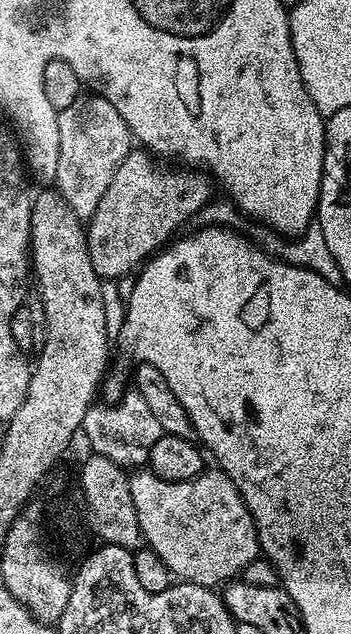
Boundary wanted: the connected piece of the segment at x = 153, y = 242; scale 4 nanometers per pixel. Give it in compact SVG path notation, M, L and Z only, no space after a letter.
M130 150L127 158L119 162L115 170L115 178L111 178L111 186L107 186L107 194L99 198L99 206L95 206L95 214L88 221L87 235L91 266L95 266L95 274L102 281L120 281L129 271L140 269L150 256L162 246L168 245L175 234L180 233L185 223L192 221L201 207L214 199L215 184L204 171L164 168L160 159L154 158L145 150Z

